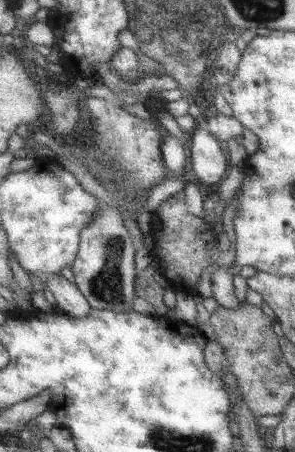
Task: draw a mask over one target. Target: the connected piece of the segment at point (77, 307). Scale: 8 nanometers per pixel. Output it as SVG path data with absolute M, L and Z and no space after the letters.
M51 274L47 283L49 283L47 289L53 293L57 301L56 306L64 313L75 316L75 318L83 318L91 310L94 310L75 282L71 283L69 279L65 279L61 274Z

